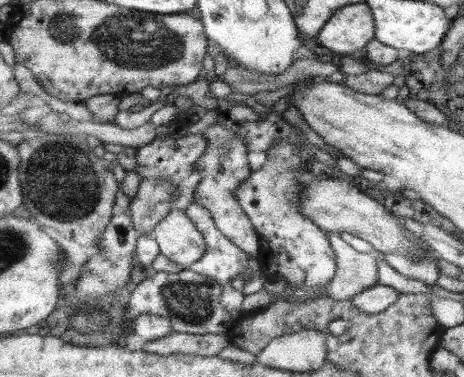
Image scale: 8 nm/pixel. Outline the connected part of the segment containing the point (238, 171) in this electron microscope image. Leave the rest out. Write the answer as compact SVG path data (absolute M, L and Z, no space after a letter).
M224 125L212 126L203 133L207 140L206 150L194 163L194 168L201 172L201 180L194 191L194 202L209 210L217 229L229 241L255 258L260 252L261 240L236 198L236 189L248 180L251 173L247 160L248 149L245 140L235 133L229 133Z

